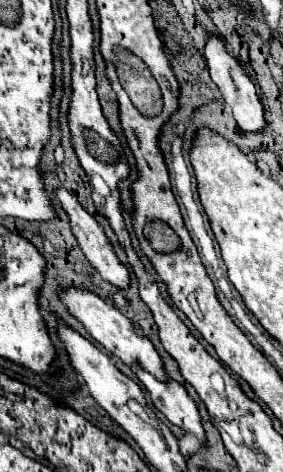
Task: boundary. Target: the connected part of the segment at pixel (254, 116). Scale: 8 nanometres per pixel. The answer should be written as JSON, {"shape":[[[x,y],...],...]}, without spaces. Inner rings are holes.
{"shape":[[[209,33],[207,37],[207,43],[205,43],[205,61],[207,61],[207,67],[211,71],[211,79],[215,81],[215,85],[219,87],[227,107],[231,109],[237,125],[243,129],[243,131],[261,131],[263,125],[265,125],[265,119],[263,119],[263,105],[255,93],[255,87],[249,79],[249,75],[243,71],[243,63],[231,55],[227,51],[227,41],[225,37],[217,35],[217,33]]]}

